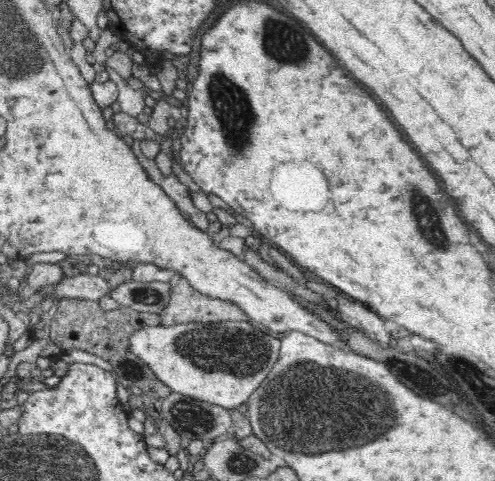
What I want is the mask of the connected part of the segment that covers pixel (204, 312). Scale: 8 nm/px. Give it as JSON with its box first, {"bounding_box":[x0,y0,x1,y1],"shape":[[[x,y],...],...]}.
{"bounding_box":[159,277,247,324],"shape":[[[184,277],[171,286],[169,303],[159,312],[161,324],[214,323],[224,320],[246,322],[247,315],[234,302],[210,298],[198,292]]]}

